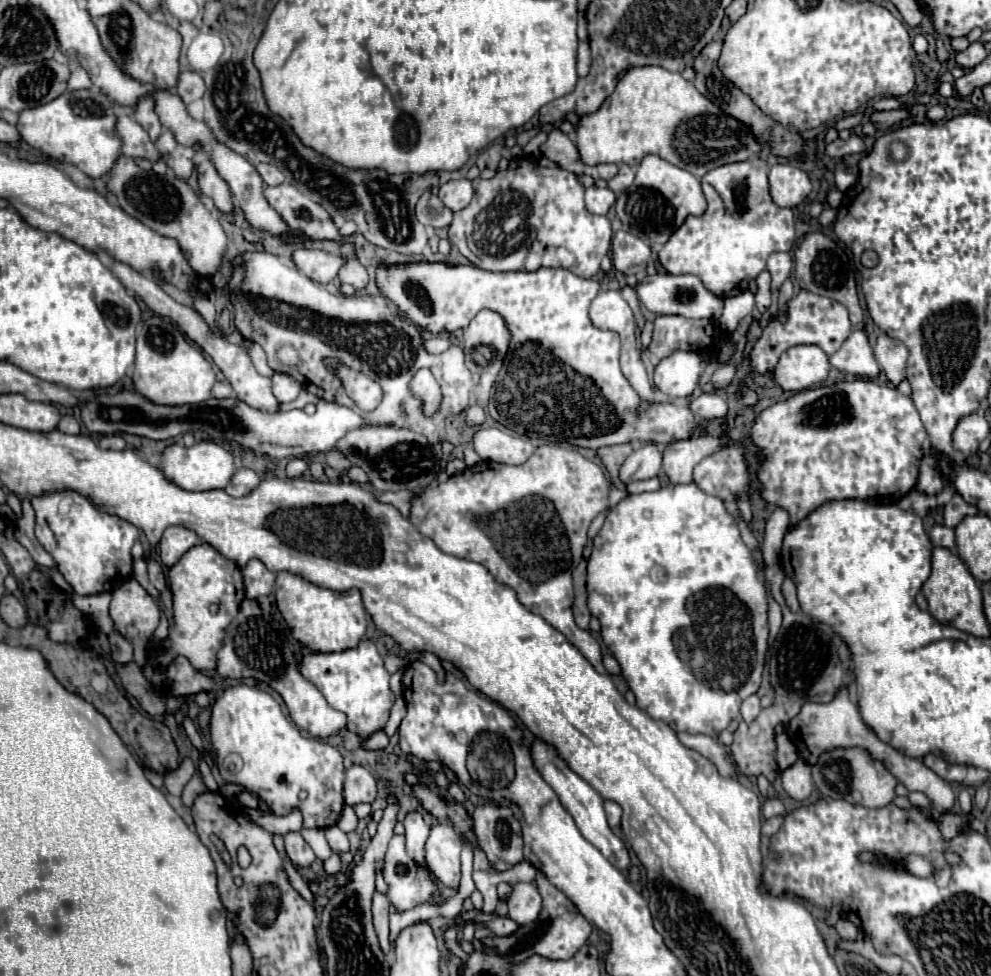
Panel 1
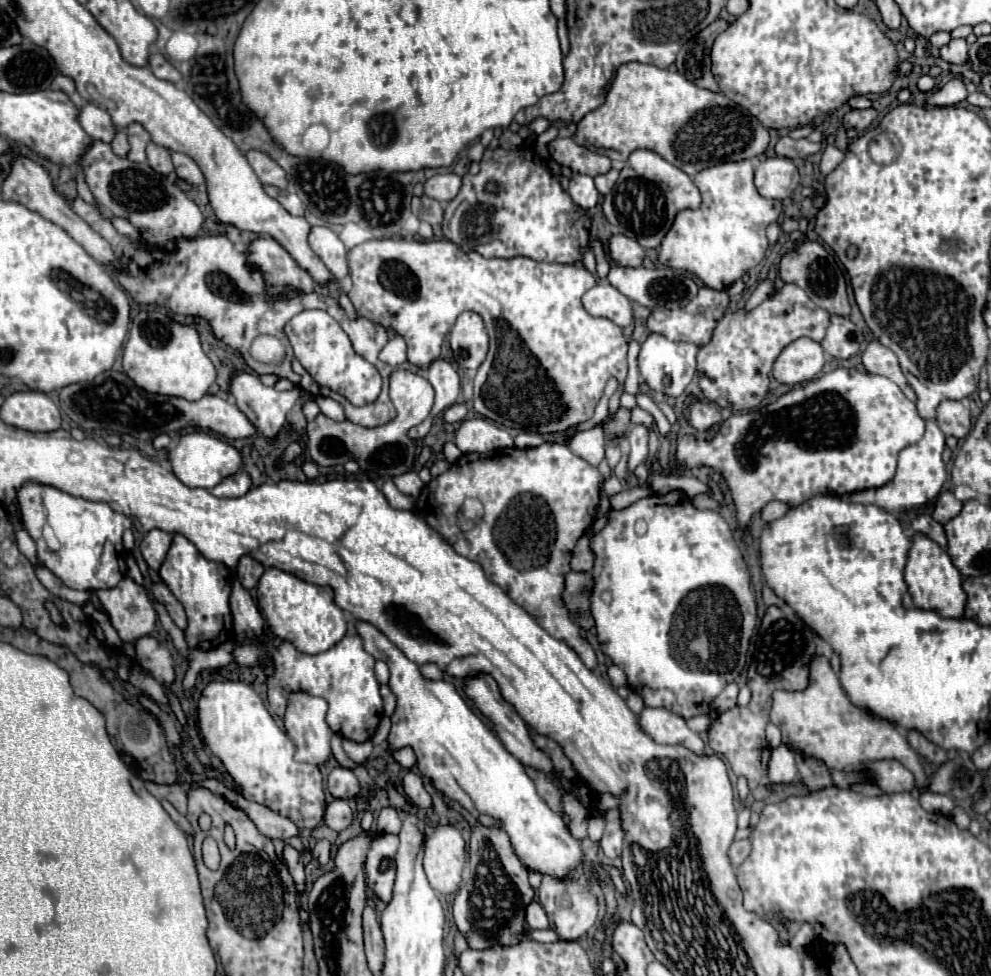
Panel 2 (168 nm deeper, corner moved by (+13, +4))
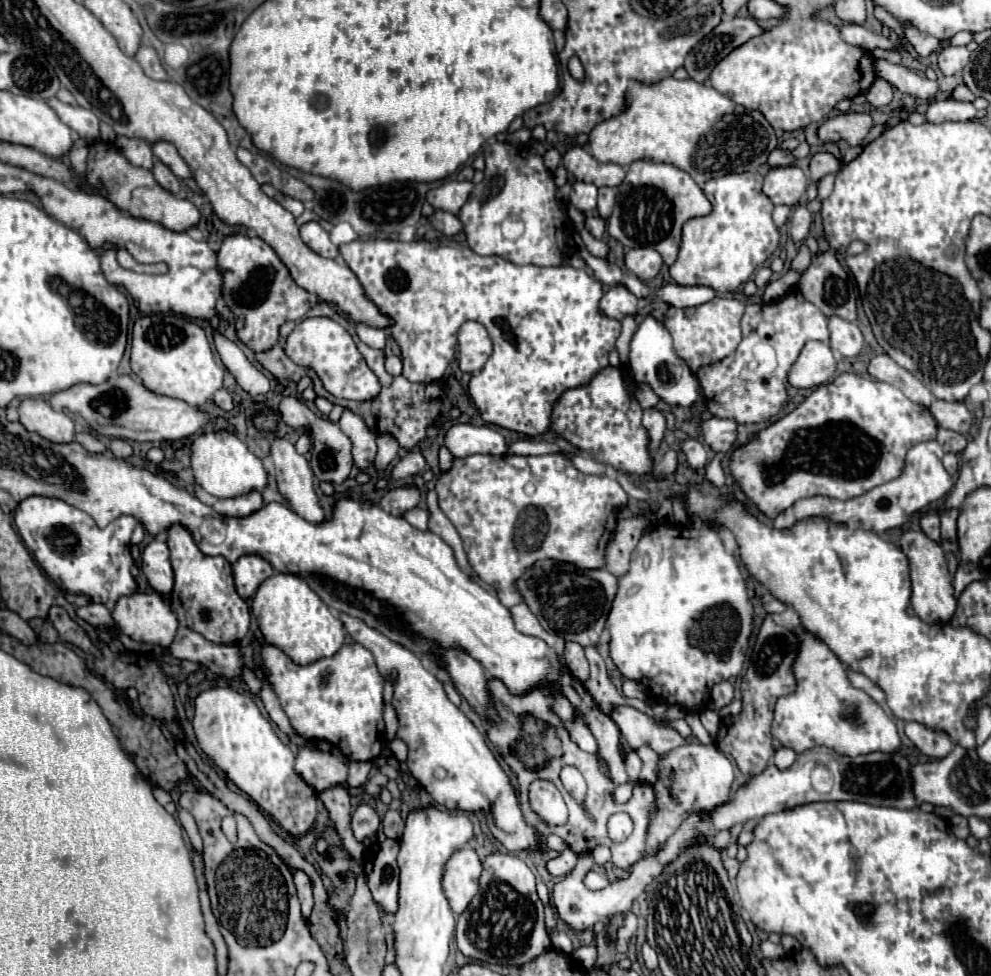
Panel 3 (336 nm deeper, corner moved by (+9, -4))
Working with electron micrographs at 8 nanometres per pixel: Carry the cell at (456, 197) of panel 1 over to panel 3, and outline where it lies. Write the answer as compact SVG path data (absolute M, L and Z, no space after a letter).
M447 181L441 187L427 191L427 201L431 203L433 209L457 213L465 205L471 189L473 189L471 181Z

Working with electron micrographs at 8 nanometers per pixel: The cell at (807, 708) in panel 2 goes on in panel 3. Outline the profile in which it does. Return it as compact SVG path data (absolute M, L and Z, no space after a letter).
M803 633L801 635L801 653L793 665L793 673L797 677L797 689L791 695L785 695L775 705L775 719L773 719L773 737L781 741L783 747L793 749L795 753L803 753L811 747L827 747L843 757L857 757L867 755L873 751L893 753L901 747L901 737L897 733L893 717L889 717L865 691L855 689L847 681L847 673L843 663L829 651L829 647L819 641L817 637Z

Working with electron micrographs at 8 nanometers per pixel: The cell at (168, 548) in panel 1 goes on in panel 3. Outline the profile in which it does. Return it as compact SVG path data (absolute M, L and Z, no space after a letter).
M153 539L141 555L141 571L149 585L161 595L169 595L173 589L173 571L169 563L169 547L161 539Z

